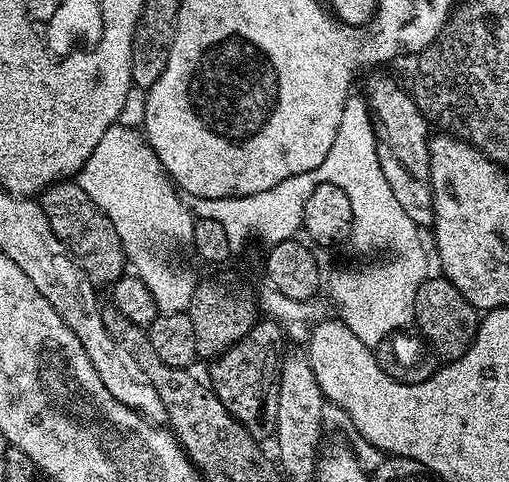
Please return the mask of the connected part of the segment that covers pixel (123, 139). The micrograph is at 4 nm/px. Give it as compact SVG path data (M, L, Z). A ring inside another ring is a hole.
M119 123L110 127L108 133L104 133L104 137L100 137L96 149L92 149L92 157L88 157L88 161L84 161L84 165L78 170L76 181L80 185L80 189L84 189L84 193L88 193L88 197L92 197L92 201L96 201L96 205L106 214L108 221L112 221L117 236L120 237L127 262L151 290L159 312L161 314L187 312L190 308L191 295L194 292L196 281L172 266L162 255L160 247L170 245L173 241L187 242L191 237L195 218L185 200L182 201L176 195L178 191L175 184L163 170L162 163L151 149L143 132L139 128Z

